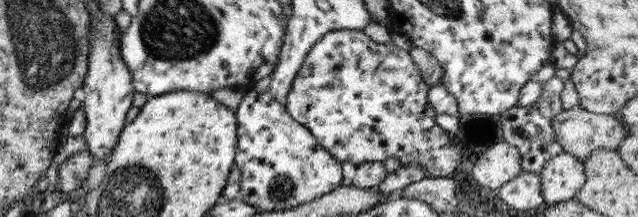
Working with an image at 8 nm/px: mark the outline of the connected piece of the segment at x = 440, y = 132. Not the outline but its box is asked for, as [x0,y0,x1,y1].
[282,29,462,178]

